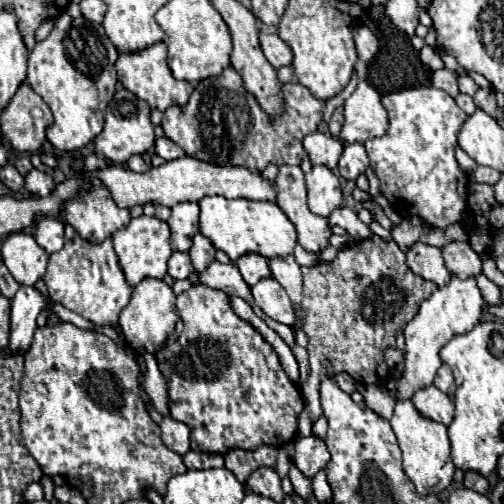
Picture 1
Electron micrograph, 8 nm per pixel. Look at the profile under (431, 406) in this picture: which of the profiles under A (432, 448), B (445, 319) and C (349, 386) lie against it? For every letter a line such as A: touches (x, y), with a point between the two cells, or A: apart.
A: touches (426, 417)
B: touches (420, 389)
C: apart

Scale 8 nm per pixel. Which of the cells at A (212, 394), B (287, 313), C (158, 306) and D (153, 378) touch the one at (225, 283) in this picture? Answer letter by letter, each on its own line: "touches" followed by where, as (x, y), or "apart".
A: touches (215, 288)
B: touches (252, 296)
C: apart
D: apart

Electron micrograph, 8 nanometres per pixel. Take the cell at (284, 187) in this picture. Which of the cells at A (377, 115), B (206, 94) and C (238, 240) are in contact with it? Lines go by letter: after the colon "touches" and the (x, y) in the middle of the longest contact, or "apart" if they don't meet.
A: apart
B: touches (289, 165)
C: touches (289, 220)

